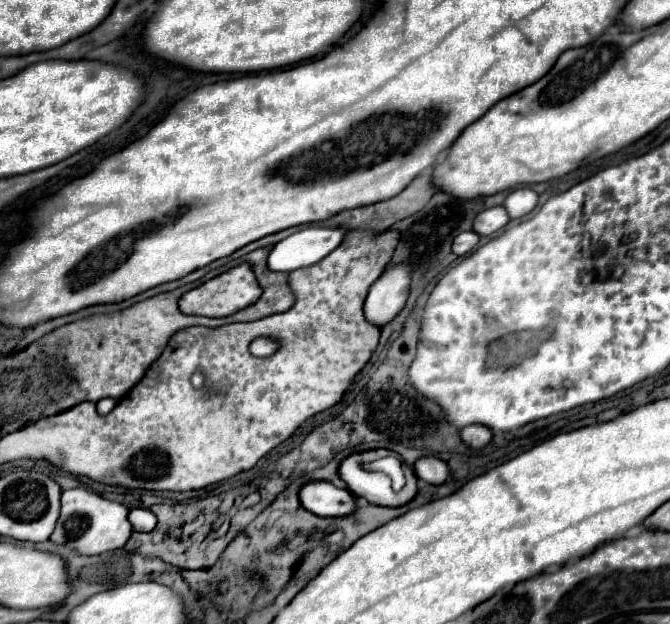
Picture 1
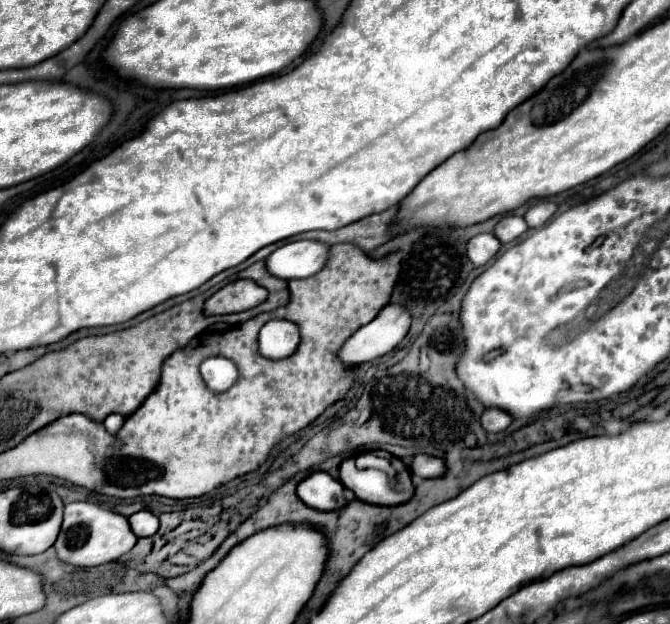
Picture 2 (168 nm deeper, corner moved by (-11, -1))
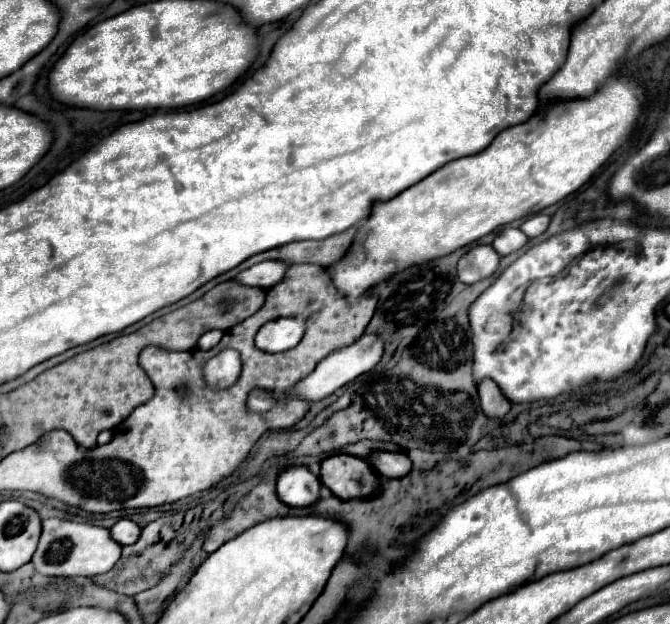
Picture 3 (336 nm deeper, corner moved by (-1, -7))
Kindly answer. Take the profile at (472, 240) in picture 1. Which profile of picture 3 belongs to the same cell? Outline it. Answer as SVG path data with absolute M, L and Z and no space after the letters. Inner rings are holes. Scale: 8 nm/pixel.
M475 245L459 259L459 279L463 283L475 283L495 273L499 265L499 255L493 251L491 245Z

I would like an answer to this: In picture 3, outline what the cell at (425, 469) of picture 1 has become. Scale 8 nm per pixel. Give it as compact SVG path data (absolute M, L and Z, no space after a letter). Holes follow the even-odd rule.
M377 453L373 457L373 467L377 469L377 473L381 473L387 479L401 479L405 475L409 475L411 471L411 459L405 453Z

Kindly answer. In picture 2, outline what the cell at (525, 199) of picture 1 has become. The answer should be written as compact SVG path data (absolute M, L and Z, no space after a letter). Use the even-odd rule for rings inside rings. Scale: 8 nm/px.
M539 201L525 213L525 221L531 229L537 229L545 225L553 217L555 211L557 211L557 205L553 201Z

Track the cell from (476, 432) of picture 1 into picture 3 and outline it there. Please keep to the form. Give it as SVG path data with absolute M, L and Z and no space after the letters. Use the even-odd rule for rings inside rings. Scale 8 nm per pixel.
M491 379L479 383L479 399L481 409L489 419L503 419L511 409L511 403L501 395L499 387Z

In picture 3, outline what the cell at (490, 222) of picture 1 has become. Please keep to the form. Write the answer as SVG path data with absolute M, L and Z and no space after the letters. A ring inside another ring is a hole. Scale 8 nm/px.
M507 227L493 239L493 249L499 255L507 255L507 253L521 249L525 243L527 243L527 235L523 231L519 231L515 227Z

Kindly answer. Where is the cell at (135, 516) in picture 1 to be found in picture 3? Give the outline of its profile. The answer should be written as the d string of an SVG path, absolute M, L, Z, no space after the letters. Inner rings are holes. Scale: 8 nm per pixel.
M121 519L111 527L111 537L119 545L133 545L141 535L141 527L131 519Z

